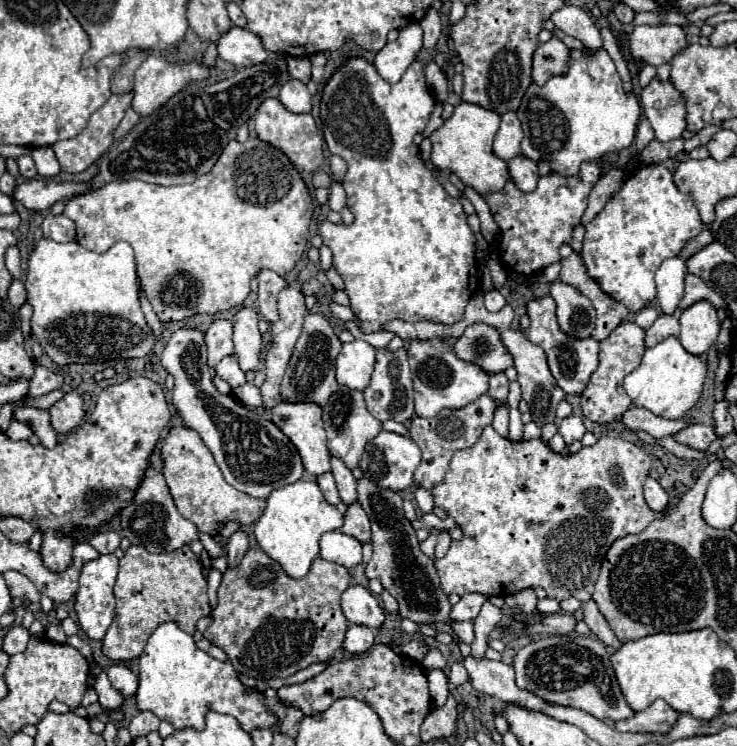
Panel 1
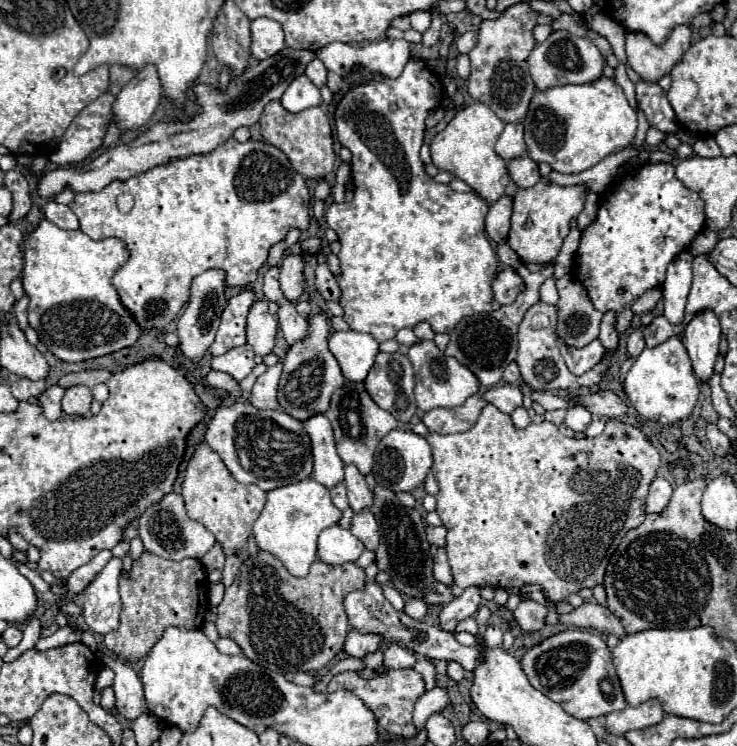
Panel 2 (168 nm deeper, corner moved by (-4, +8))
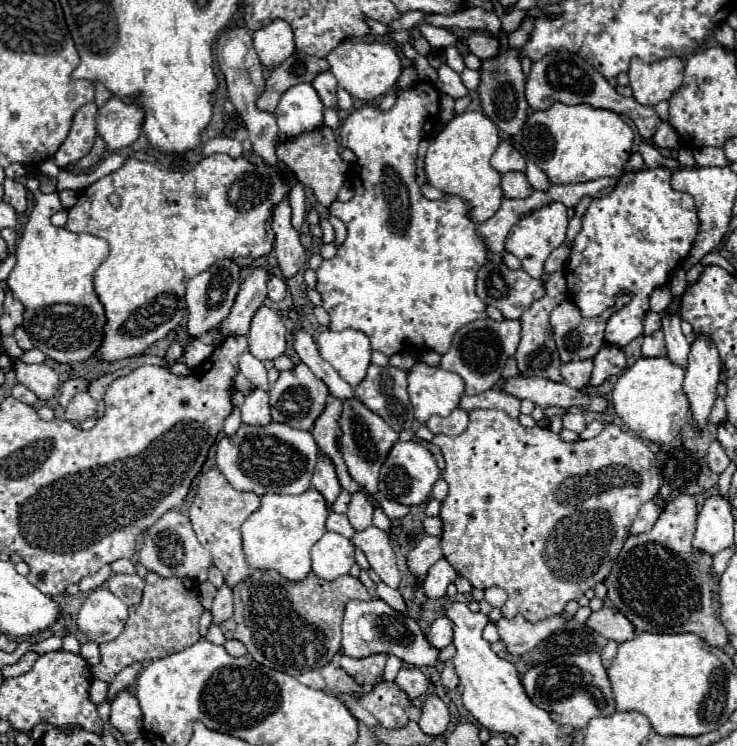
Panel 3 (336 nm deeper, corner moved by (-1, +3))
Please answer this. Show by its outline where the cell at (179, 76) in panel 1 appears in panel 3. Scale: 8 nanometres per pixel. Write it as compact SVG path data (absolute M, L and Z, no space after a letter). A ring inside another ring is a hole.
M112 97L102 109L98 109L96 131L104 139L108 151L124 149L134 143L142 131L142 109Z

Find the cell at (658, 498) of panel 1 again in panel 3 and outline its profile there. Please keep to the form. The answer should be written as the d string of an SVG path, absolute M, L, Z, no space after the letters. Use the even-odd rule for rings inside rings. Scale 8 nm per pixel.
M648 501L646 505L642 505L642 509L638 511L636 521L630 527L630 535L640 535L640 533L650 531L652 525L656 523L656 519L660 517L660 513L662 511L658 509L658 505L654 505L654 501Z

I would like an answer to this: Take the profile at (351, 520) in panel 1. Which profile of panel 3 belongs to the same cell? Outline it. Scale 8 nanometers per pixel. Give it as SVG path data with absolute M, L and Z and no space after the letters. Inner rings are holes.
M368 527L364 531L358 531L352 539L356 547L360 547L370 563L370 567L378 573L382 583L386 583L392 589L400 587L400 573L396 565L396 555L392 549L392 541L388 533L380 531L378 527Z

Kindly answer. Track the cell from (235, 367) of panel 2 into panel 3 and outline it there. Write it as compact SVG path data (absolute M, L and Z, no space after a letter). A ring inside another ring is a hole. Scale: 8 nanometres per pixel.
M244 353L244 355L240 357L240 373L242 373L252 385L256 385L258 389L264 389L264 391L270 389L268 371L266 371L264 363L258 361L252 353Z

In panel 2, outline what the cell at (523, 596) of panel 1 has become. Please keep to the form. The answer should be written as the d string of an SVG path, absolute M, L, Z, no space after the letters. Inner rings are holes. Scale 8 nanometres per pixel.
M531 598L523 600L515 610L513 610L513 618L517 620L517 624L527 630L527 632L535 632L541 630L545 624L545 614L547 614L547 606L539 604Z

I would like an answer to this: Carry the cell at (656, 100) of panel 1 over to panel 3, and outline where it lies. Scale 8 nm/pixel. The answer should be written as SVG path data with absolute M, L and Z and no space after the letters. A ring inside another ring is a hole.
M566 51L550 53L532 65L532 71L526 83L526 101L532 111L546 111L552 103L564 103L564 105L588 103L594 109L610 109L618 115L628 115L638 127L638 133L642 139L652 139L656 129L662 123L652 107L638 105L632 97L618 95L616 89L610 87L610 83L598 71L594 71L592 65L582 61L582 57L578 57L576 53L566 53Z

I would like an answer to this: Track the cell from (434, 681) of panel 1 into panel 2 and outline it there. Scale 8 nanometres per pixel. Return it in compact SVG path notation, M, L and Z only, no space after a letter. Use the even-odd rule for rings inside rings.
M435 686L433 690L427 690L425 696L421 696L415 704L415 712L413 712L413 724L421 730L427 722L427 718L435 712L443 712L449 704L449 694L445 688Z

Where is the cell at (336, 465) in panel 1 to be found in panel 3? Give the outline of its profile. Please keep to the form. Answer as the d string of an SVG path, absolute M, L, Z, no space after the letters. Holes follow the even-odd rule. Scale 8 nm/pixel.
M354 493L352 501L348 505L348 519L350 519L354 531L362 531L362 529L370 527L372 513L374 513L374 507L368 503L366 495L364 493Z

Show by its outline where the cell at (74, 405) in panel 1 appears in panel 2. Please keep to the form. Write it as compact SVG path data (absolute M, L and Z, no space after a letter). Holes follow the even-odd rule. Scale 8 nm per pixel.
M73 386L65 390L63 396L63 412L69 416L85 416L91 408L93 394L87 386Z

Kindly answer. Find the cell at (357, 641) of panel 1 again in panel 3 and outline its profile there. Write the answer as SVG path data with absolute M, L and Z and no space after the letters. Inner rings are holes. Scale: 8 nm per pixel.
M374 655L374 657L364 657L364 659L352 659L352 657L342 657L340 667L358 683L358 685L378 685L382 683L384 667L386 667L386 655Z

